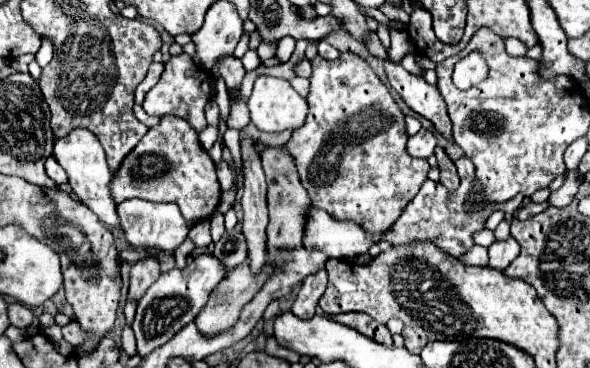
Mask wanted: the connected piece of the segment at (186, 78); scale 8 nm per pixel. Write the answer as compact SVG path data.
M185 53L171 57L165 63L165 71L159 77L157 85L147 93L143 101L143 109L149 115L177 115L183 117L197 133L201 133L208 126L205 117L205 106L210 101L212 95L213 75L207 69L201 69L199 65L193 63L193 59Z

